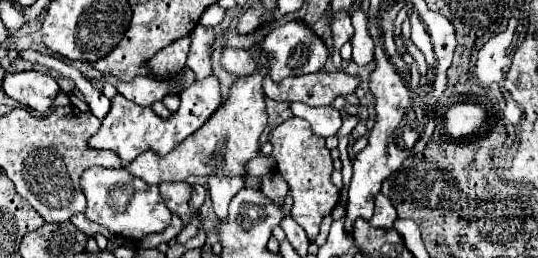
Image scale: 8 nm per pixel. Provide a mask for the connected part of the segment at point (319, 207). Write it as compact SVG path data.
M289 118L283 124L279 124L275 130L269 134L269 142L273 144L273 158L277 162L277 172L285 178L291 198L293 198L293 208L291 216L293 220L305 228L309 240L313 242L319 224L325 216L329 216L339 202L339 190L331 184L331 172L333 172L333 160L331 154L325 146L325 138L315 136L311 132L311 126L307 120L301 118Z

